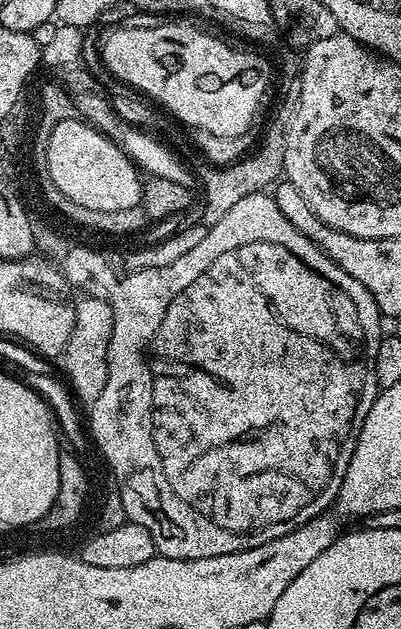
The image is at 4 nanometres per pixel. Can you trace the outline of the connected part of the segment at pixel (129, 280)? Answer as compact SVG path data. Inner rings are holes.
M268 191L256 192L243 198L243 202L235 202L235 206L231 206L231 210L227 210L227 214L223 214L223 218L219 218L219 222L206 227L203 239L196 244L191 252L183 254L183 258L175 258L175 262L171 262L167 266L129 270L129 273L113 288L111 307L113 329L109 335L109 349L107 350L107 386L103 386L103 394L99 394L99 398L95 398L95 402L88 409L87 428L92 439L94 441L97 439L98 450L105 455L111 476L117 480L118 490L122 494L123 510L126 511L126 521L130 524L143 526L147 530L147 534L151 534L157 547L157 555L176 560L190 560L191 558L215 558L219 554L235 554L244 548L263 546L263 542L267 542L271 538L291 534L291 530L303 526L311 518L332 509L333 501L339 494L339 486L343 486L343 474L347 474L351 454L355 454L359 430L363 430L363 422L379 391L375 378L375 350L379 350L379 342L383 335L383 329L381 329L383 317L380 310L377 309L377 303L371 298L367 286L363 286L363 282L355 282L355 278L351 278L351 274L347 274L347 270L340 268L318 244L314 244L302 232L295 230L295 226L291 226L291 222L283 214L283 210L279 210L276 199ZM243 234L245 234L245 276L243 276Z

